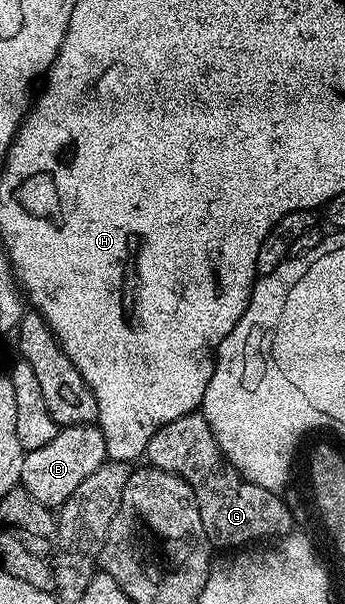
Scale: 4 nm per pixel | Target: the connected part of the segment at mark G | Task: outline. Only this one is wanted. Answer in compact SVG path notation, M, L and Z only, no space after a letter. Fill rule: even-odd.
M202 411L190 412L161 426L157 434L149 438L145 460L150 467L165 470L191 487L201 510L201 526L207 535L207 543L216 549L239 550L256 542L282 538L292 531L291 512L282 500L284 497L243 478L223 457Z

